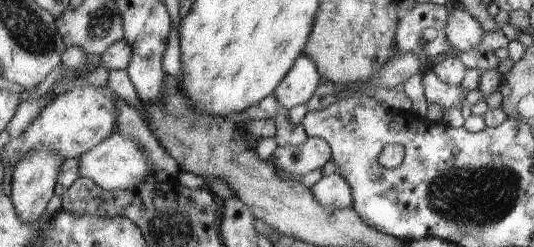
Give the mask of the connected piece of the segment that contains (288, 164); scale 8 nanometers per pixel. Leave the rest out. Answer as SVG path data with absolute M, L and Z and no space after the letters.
M311 137L297 146L276 146L269 161L296 181L314 169L322 169L331 160L331 145L324 138Z

